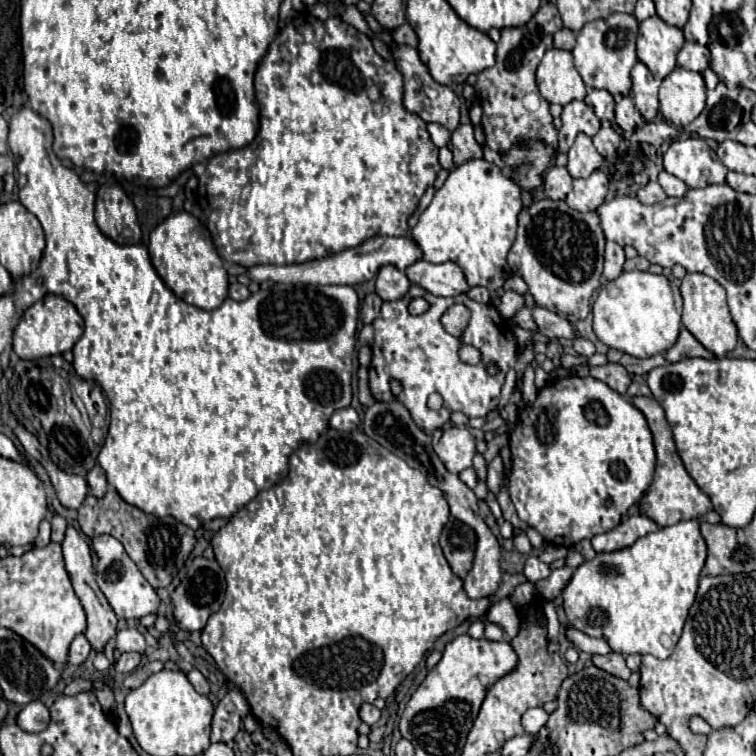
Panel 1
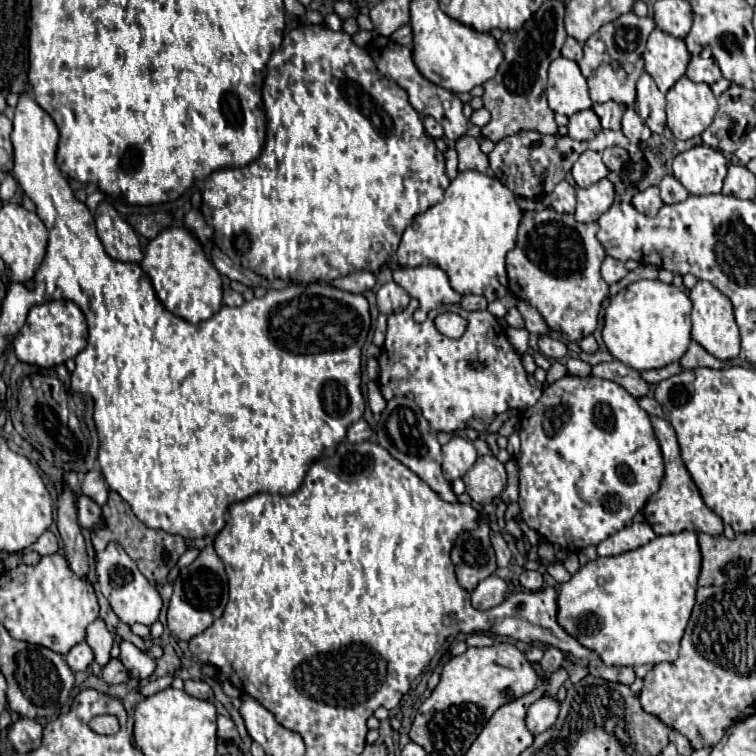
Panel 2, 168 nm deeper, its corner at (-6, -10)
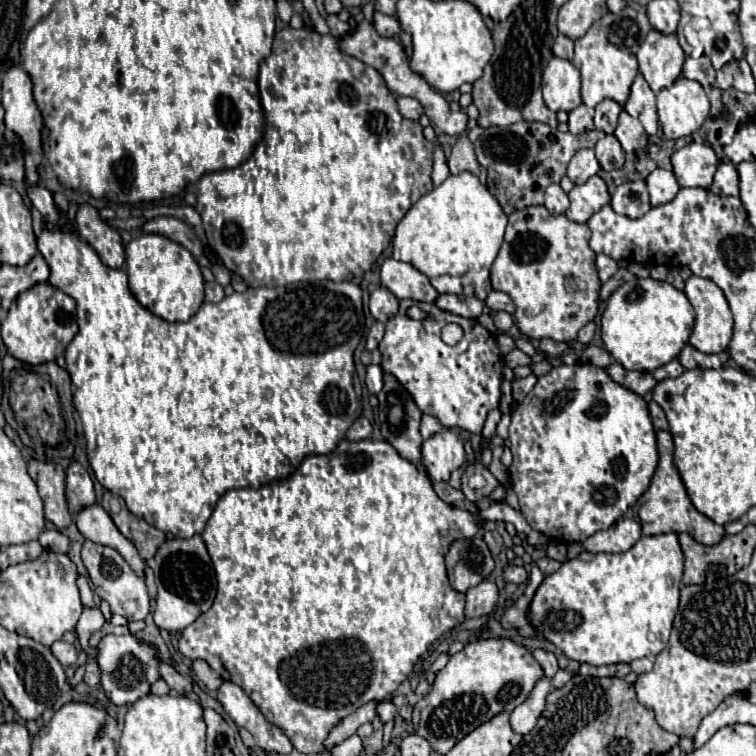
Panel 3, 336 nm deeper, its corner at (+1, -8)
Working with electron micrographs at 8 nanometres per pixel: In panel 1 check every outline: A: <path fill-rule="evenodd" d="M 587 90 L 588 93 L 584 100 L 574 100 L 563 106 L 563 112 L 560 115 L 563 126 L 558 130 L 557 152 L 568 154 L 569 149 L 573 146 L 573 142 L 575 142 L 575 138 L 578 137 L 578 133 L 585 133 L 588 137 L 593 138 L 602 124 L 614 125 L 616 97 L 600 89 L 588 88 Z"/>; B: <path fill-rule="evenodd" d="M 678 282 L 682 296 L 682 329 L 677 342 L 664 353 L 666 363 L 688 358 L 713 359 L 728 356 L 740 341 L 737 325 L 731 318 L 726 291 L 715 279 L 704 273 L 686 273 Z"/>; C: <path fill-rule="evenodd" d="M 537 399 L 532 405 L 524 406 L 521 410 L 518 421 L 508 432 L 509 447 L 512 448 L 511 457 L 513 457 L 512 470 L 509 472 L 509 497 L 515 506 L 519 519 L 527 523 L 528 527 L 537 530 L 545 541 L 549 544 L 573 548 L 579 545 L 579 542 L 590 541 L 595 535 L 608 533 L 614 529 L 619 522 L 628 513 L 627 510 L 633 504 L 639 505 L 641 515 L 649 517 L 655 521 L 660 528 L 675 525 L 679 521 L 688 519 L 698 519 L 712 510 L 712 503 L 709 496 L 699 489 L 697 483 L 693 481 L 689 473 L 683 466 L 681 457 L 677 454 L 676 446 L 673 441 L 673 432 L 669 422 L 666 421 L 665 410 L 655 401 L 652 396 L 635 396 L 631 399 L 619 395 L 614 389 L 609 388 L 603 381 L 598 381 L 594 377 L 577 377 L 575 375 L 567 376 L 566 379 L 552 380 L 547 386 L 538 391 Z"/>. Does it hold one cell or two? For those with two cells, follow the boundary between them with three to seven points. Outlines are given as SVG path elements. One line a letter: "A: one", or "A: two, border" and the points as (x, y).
A: two, border (584, 100), (593, 112), (601, 124)
B: two, border (682, 326), (698, 340), (714, 356)
C: two, border (629, 399), (646, 420), (652, 435), (655, 451), (655, 467), (652, 480), (639, 502)

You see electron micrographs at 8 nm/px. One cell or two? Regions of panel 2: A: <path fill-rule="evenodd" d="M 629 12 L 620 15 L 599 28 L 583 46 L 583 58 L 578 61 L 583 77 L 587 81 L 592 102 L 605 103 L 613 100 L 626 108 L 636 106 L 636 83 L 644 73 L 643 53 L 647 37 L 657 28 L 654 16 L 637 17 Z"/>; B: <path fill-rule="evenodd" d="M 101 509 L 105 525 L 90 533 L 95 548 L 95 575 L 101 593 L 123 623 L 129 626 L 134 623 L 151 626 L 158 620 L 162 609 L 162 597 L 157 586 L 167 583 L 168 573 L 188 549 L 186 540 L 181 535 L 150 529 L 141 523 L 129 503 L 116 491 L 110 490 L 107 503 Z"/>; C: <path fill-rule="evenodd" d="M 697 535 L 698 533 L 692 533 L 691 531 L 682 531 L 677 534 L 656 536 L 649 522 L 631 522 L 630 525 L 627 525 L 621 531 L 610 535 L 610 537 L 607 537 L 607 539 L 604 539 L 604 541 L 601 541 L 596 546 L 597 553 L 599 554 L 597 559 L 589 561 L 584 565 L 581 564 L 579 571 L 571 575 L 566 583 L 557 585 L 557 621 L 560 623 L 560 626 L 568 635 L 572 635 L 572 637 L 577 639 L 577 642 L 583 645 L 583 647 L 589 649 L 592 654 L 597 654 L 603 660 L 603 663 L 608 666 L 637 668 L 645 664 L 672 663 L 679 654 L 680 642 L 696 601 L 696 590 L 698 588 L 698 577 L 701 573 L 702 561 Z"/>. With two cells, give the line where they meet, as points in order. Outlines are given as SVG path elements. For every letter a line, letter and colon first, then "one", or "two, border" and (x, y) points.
A: one
B: two, border (95, 552), (101, 550), (110, 541), (115, 540), (137, 565), (140, 572), (156, 586)
C: two, border (656, 536), (645, 544), (618, 555), (599, 556)

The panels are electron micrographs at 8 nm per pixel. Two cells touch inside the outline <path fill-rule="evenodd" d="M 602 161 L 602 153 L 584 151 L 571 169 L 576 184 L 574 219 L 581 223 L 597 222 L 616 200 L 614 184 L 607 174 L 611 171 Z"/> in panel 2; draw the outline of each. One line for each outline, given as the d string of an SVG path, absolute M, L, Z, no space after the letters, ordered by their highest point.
M593 150L584 151L570 171L575 179L576 188L589 187L606 178L611 171L606 164L607 162L602 161L602 153Z
M604 178L589 187L576 188L574 219L581 223L597 222L616 200L613 185Z

